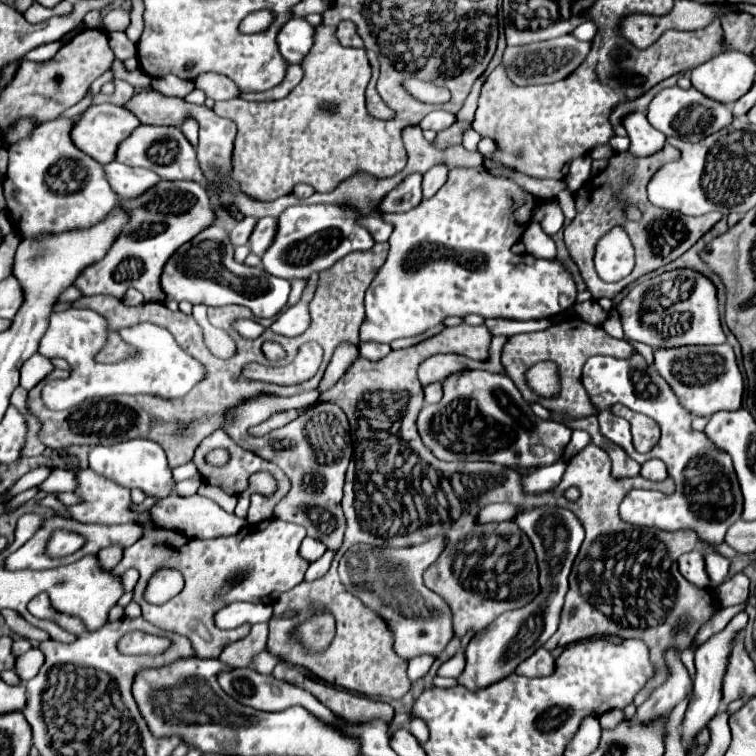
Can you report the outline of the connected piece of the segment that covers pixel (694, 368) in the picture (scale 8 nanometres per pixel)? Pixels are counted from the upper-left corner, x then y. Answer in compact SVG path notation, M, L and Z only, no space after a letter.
M729 343L723 345L707 345L707 347L673 347L673 349L655 349L655 367L679 395L681 403L693 411L695 415L713 415L723 409L739 409L743 397L743 377L737 367L737 359L733 347Z

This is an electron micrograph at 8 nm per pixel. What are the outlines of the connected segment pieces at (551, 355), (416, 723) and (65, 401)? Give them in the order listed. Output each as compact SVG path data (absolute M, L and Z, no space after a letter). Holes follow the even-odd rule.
M573 318L565 320L549 327L545 331L539 333L523 333L523 335L513 335L505 349L503 349L503 367L505 373L513 379L516 387L521 392L523 398L528 403L549 401L551 411L557 413L565 413L571 417L587 417L587 415L595 415L597 409L593 407L593 403L589 401L589 396L581 385L582 369L591 356L608 355L612 357L631 357L633 347L627 343L627 339L613 339L611 335L605 333L603 327L593 325L583 321L581 318ZM541 361L553 361L557 364L559 370L559 381L561 381L561 391L557 397L541 398L536 395L527 385L525 372L529 367Z
M413 719L411 725L409 725L409 729L413 731L413 735L415 735L421 743L427 743L427 739L429 739L429 729L427 729L427 725L425 725L421 719Z
M67 309L51 315L49 329L39 343L38 352L48 358L61 357L72 368L69 379L49 381L43 389L43 401L47 407L73 407L83 399L91 397L107 397L107 395L157 395L163 399L179 399L185 397L199 381L207 377L207 369L201 361L191 357L179 343L169 335L167 329L161 329L151 323L141 323L137 327L125 327L117 333L123 341L139 349L137 359L129 359L115 365L101 365L95 361L95 355L103 349L107 341L107 319L91 309Z

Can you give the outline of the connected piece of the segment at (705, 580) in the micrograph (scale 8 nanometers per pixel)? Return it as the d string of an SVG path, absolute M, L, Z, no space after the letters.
M693 549L679 557L679 571L681 575L697 587L709 587L709 577L705 571L705 557L699 549Z

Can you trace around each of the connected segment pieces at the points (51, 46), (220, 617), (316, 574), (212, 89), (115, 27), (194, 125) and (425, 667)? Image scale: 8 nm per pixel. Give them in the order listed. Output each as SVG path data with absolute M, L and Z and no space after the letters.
M61 41L45 43L45 45L41 45L41 47L35 47L33 51L29 51L25 59L31 59L31 61L47 61L47 59L51 59L51 57L57 53L61 45L63 45Z
M231 603L215 615L215 625L219 629L237 629L243 623L267 623L273 615L273 607L267 605L249 605L249 603Z
M325 551L325 555L319 561L315 561L315 563L309 565L309 569L305 573L305 581L315 581L315 579L323 577L329 571L331 561L333 561L333 551Z
M219 73L201 75L199 79L195 79L195 87L197 89L203 89L215 101L239 99L241 93L243 93L231 79L227 79L225 75L219 75Z
M113 9L103 17L103 31L125 31L130 24L130 12Z
M188 119L187 123L183 123L181 125L181 129L183 129L183 133L185 133L185 137L187 137L187 140L193 145L197 146L198 144L198 130L199 130L199 125L195 120L193 119Z
M423 655L423 657L419 657L419 659L409 659L409 669L407 669L409 679L411 679L411 681L417 681L417 679L421 679L423 675L427 675L427 671L429 671L431 665L433 665L433 661L435 661L435 659L431 659L429 655Z

